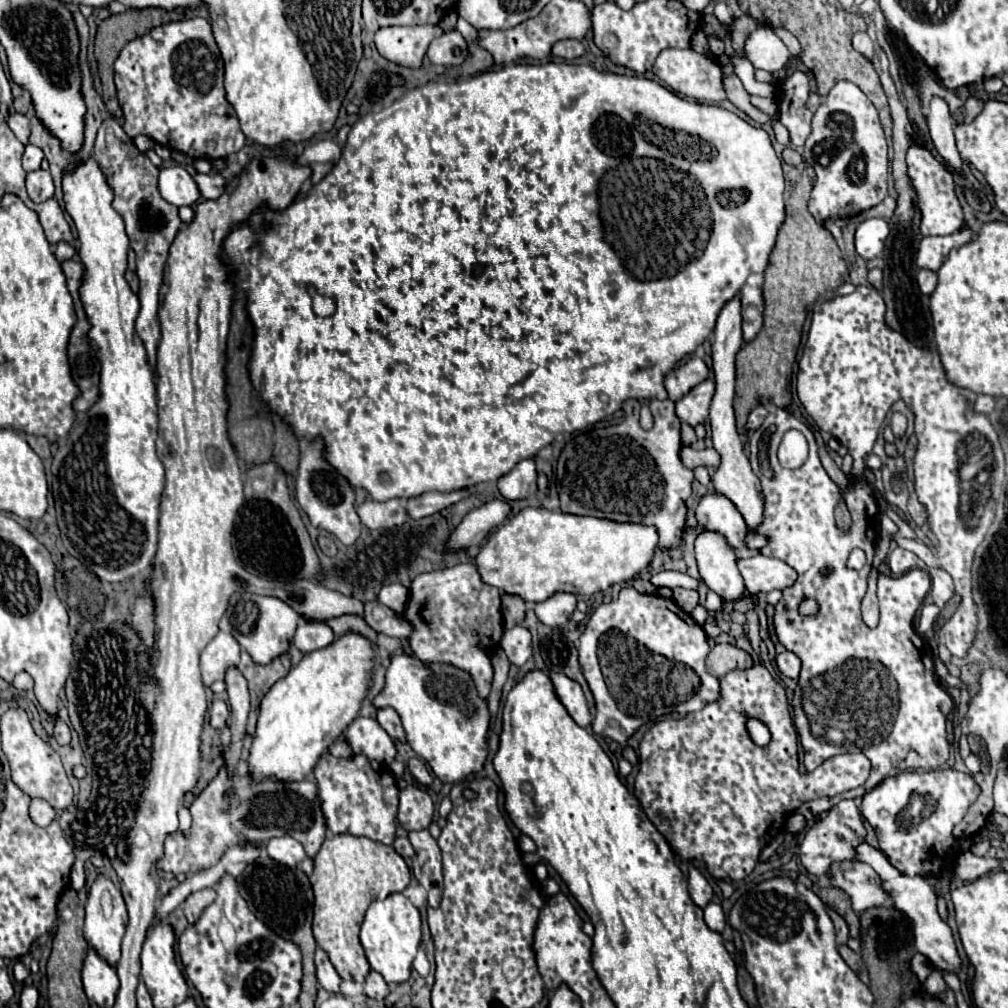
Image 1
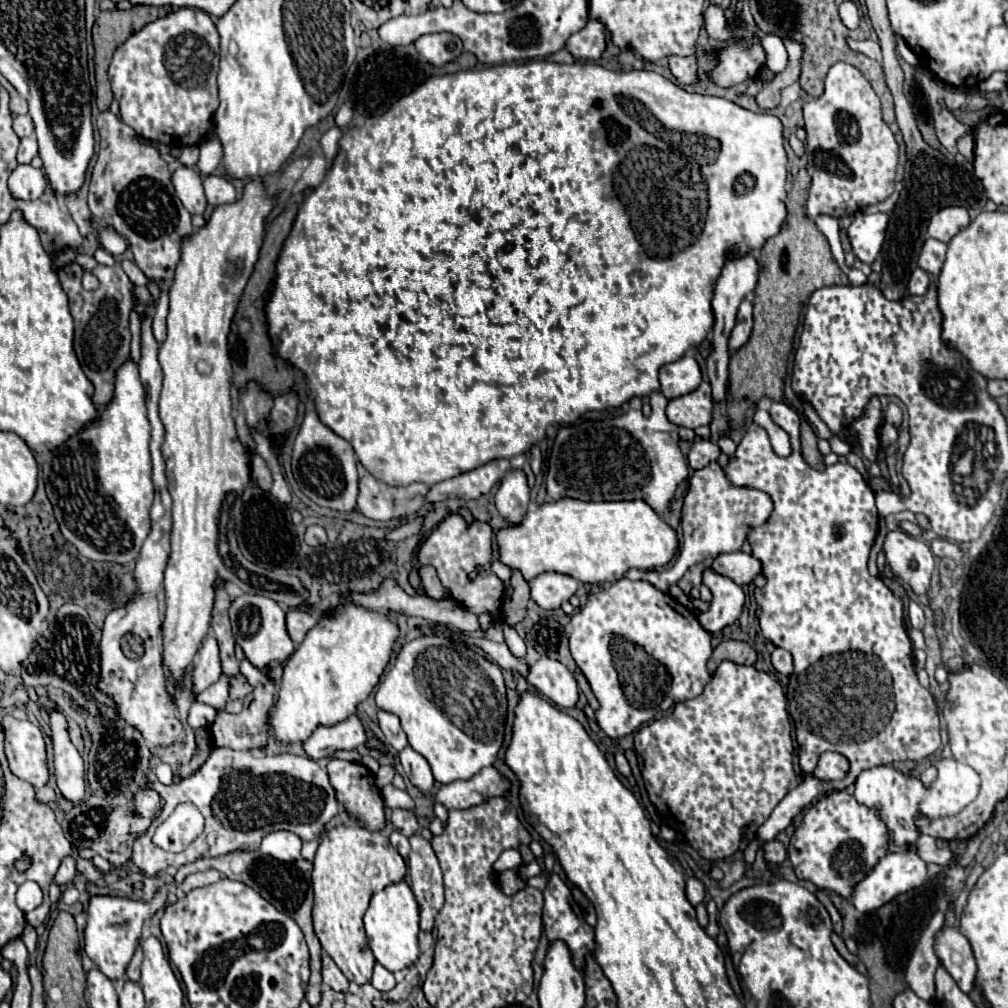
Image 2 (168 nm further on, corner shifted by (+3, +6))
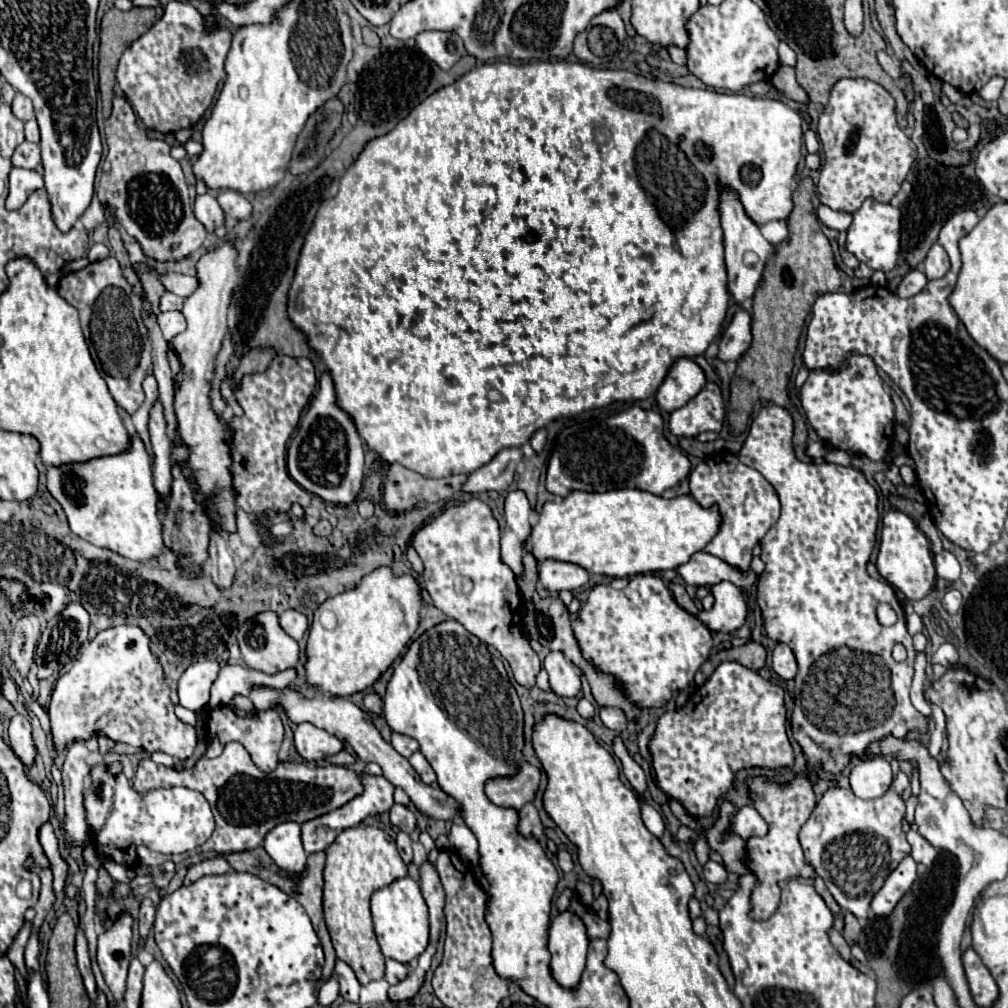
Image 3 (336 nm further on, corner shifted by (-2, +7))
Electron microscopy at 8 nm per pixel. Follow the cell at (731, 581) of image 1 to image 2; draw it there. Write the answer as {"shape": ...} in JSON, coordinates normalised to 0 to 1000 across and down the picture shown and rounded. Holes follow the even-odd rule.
{"shape":[[[698,566],[696,576],[706,586],[706,596],[704,602],[690,612],[702,628],[712,630],[720,620],[726,620],[734,612],[738,602],[738,586],[726,574],[708,570],[708,566]]]}

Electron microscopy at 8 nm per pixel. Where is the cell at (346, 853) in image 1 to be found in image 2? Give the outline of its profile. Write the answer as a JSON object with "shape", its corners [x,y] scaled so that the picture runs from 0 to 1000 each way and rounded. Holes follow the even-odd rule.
{"shape":[[[357,818],[331,820],[319,832],[312,850],[312,922],[319,936],[319,941],[331,951],[337,963],[351,973],[361,977],[369,971],[369,959],[373,955],[361,926],[361,904],[369,886],[379,884],[387,876],[399,874],[403,856],[397,846],[387,838],[385,830],[375,824],[365,824]]]}

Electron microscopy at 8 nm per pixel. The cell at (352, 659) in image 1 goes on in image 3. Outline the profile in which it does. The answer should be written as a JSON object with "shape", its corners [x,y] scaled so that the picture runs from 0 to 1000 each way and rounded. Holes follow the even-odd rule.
{"shape":[[[374,563],[372,567],[364,569],[354,583],[320,597],[313,605],[305,633],[305,657],[303,657],[305,679],[328,690],[350,690],[354,687],[368,683],[412,629],[416,619],[416,603],[418,589],[412,573],[408,571],[392,573],[386,563]]]}

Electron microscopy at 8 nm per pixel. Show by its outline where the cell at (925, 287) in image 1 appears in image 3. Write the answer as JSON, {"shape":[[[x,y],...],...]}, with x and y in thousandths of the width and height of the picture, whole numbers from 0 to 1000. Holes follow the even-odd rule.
{"shape":[[[908,266],[908,268],[904,268],[896,278],[894,278],[894,282],[890,284],[890,288],[888,288],[888,292],[892,292],[894,296],[904,296],[904,294],[908,294],[908,292],[912,292],[914,288],[916,288],[916,284],[920,284],[920,274],[916,272],[916,268],[914,266]]]}

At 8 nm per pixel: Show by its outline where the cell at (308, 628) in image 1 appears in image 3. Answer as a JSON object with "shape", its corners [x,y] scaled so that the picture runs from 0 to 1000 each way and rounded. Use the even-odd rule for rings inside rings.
{"shape":[[[285,605],[277,611],[277,619],[279,623],[293,635],[299,635],[301,629],[305,627],[307,623],[307,615],[303,609],[297,609],[295,605]]]}

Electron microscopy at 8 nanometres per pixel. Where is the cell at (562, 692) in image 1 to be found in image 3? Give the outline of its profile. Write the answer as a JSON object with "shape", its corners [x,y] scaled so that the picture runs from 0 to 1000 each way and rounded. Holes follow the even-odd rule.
{"shape":[[[545,647],[539,657],[543,669],[545,669],[545,679],[547,685],[557,690],[557,692],[568,692],[576,685],[576,675],[572,669],[572,663],[566,655],[561,653],[561,649],[555,647]]]}

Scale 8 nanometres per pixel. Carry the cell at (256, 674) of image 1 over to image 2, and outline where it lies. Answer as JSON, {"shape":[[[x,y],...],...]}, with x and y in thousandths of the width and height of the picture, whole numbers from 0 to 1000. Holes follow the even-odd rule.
{"shape":[[[244,654],[240,656],[238,666],[244,670],[244,674],[248,676],[248,680],[252,680],[252,686],[242,691],[242,703],[238,707],[230,709],[230,707],[216,705],[212,717],[208,719],[208,729],[210,729],[212,741],[228,741],[228,743],[238,743],[238,745],[248,745],[248,743],[262,741],[264,735],[266,735],[266,725],[268,725],[266,707],[272,701],[274,682],[272,682],[272,678],[270,678],[270,674],[266,670],[262,670],[260,666],[256,666]]]}

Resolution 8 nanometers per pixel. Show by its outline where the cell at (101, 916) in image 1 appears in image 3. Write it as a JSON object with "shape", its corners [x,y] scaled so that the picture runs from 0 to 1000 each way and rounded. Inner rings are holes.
{"shape":[[[122,905],[118,911],[98,927],[96,935],[96,956],[116,994],[122,992],[126,960],[130,954],[130,929],[132,929],[132,911]]]}

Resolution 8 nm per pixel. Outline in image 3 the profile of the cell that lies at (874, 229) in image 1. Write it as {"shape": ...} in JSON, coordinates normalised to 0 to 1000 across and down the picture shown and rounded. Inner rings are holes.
{"shape":[[[860,196],[856,204],[850,210],[846,210],[846,220],[840,228],[840,248],[846,250],[850,258],[858,260],[864,268],[886,268],[892,256],[892,218],[892,206]]]}

